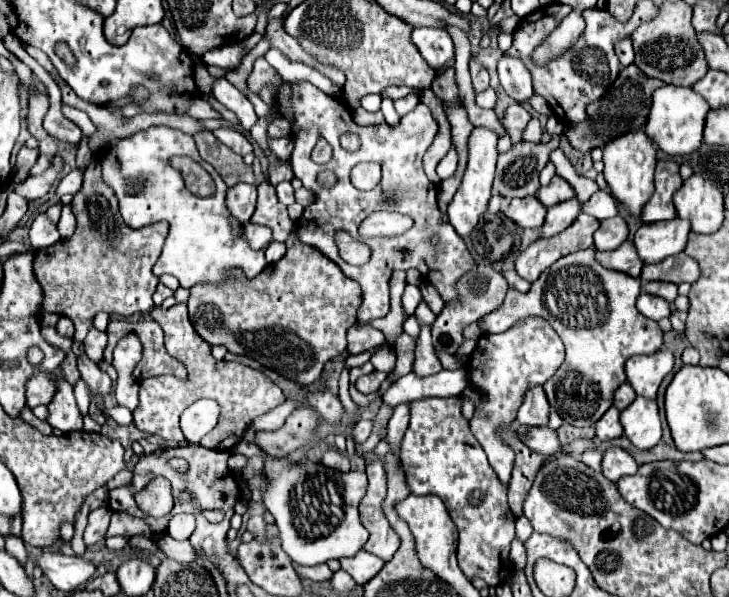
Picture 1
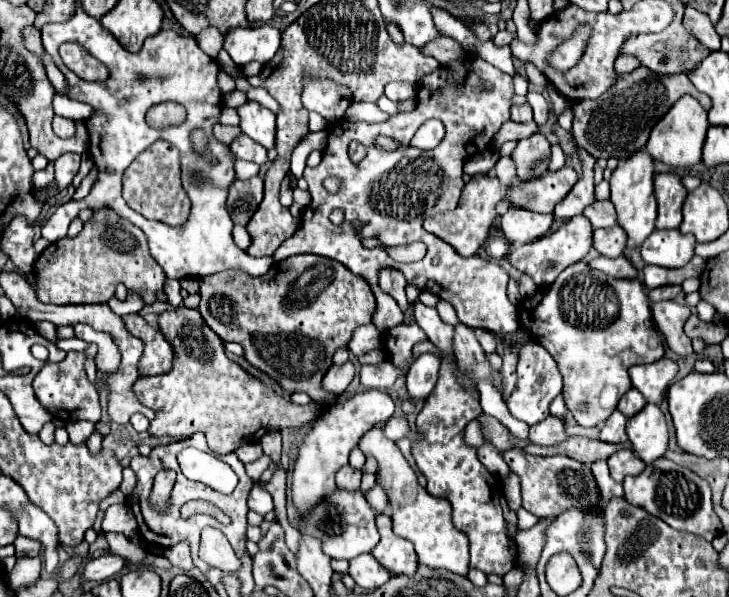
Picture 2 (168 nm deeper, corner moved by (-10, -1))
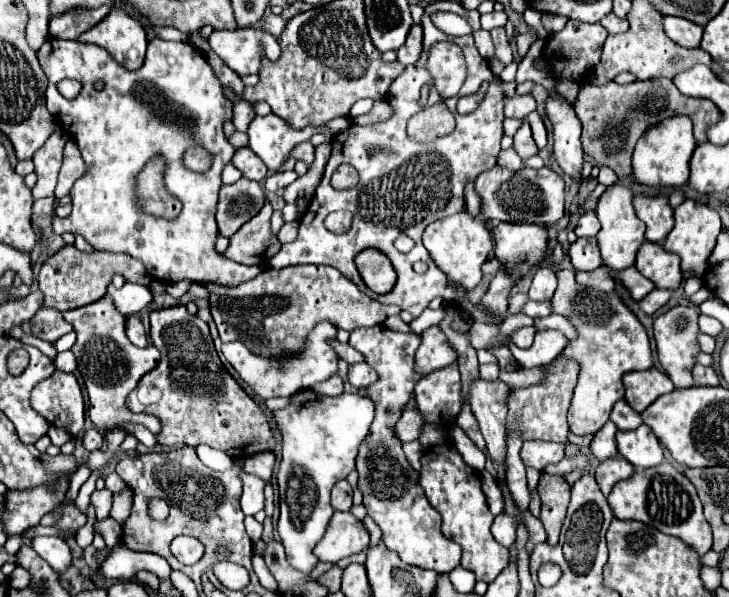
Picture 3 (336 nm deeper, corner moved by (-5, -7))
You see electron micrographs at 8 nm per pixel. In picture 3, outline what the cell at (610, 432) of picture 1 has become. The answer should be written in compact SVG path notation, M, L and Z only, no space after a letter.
M607 421L593 437L591 441L591 453L595 459L599 461L605 461L605 459L611 459L611 457L617 457L619 451L617 451L617 445L615 445L615 433L617 433L617 427Z

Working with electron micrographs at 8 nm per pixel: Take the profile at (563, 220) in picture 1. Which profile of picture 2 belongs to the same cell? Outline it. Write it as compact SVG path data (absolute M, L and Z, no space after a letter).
M576 149L576 153L582 163L582 175L580 175L578 183L570 189L570 193L556 205L554 215L558 221L580 215L586 205L594 203L592 191L594 191L594 161L596 159L584 149Z

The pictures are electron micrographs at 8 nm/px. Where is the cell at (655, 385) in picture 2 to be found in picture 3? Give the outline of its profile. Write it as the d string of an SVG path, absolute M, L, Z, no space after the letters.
M655 367L639 373L625 373L623 385L625 385L625 401L637 413L643 413L657 397L671 393L675 389L673 381Z

